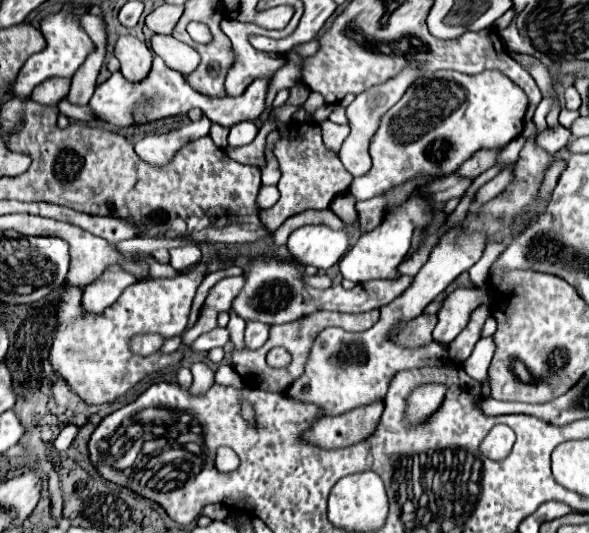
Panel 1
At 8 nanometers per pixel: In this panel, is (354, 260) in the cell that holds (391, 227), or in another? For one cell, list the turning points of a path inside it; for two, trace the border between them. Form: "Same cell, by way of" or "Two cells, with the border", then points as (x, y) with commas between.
Same cell, by way of (374, 260)

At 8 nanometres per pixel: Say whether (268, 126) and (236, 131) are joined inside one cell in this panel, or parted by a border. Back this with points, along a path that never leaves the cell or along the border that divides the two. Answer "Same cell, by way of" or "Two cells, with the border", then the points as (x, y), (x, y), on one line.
Two cells, with the border (228, 146), (239, 148), (240, 146), (251, 144), (258, 135), (259, 128)

